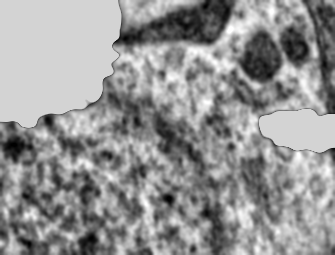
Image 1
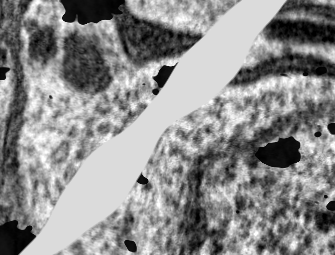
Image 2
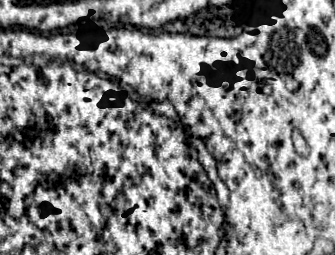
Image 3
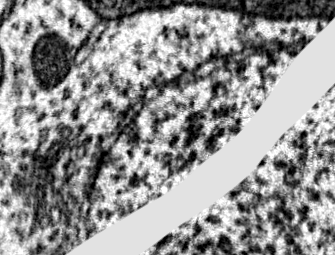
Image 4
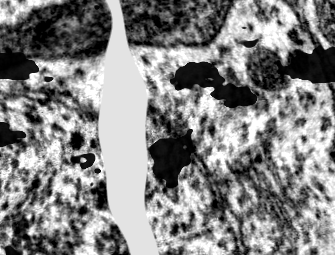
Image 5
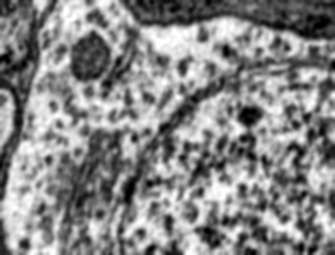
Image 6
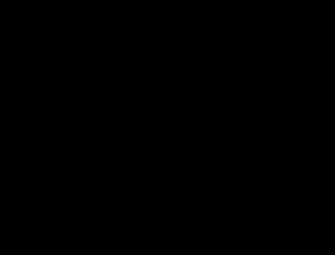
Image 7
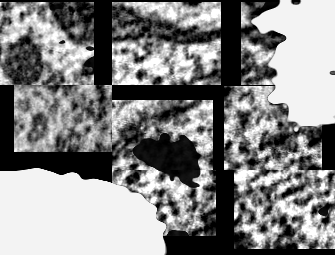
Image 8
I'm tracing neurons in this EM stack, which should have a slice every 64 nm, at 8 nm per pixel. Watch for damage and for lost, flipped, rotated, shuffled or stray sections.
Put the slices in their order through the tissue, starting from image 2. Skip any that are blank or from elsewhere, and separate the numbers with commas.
2, 3, 1, 8, 5, 6, 4

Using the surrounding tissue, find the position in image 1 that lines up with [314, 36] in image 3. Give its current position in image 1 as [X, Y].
[290, 36]

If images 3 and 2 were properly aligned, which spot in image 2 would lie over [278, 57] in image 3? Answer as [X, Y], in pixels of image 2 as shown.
[90, 76]

